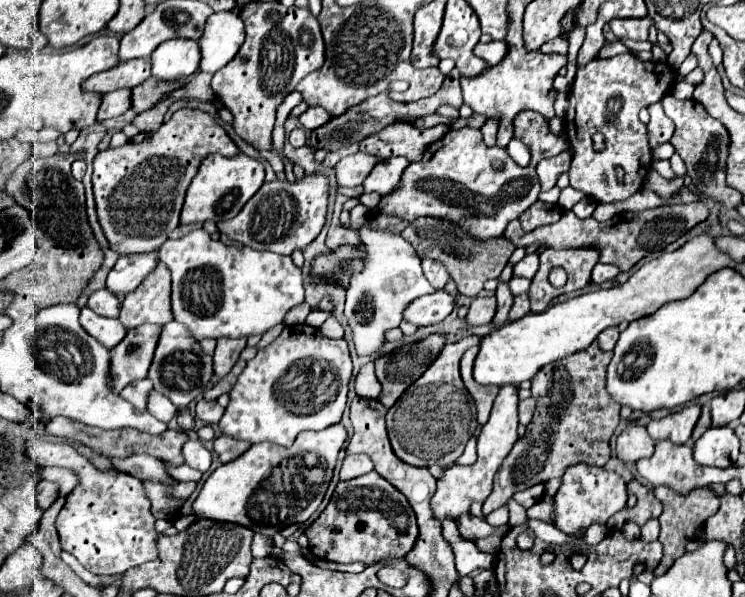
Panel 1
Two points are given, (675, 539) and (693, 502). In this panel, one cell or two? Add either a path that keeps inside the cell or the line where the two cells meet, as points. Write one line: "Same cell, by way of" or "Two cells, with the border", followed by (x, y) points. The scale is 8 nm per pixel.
Same cell, by way of (682, 520)

